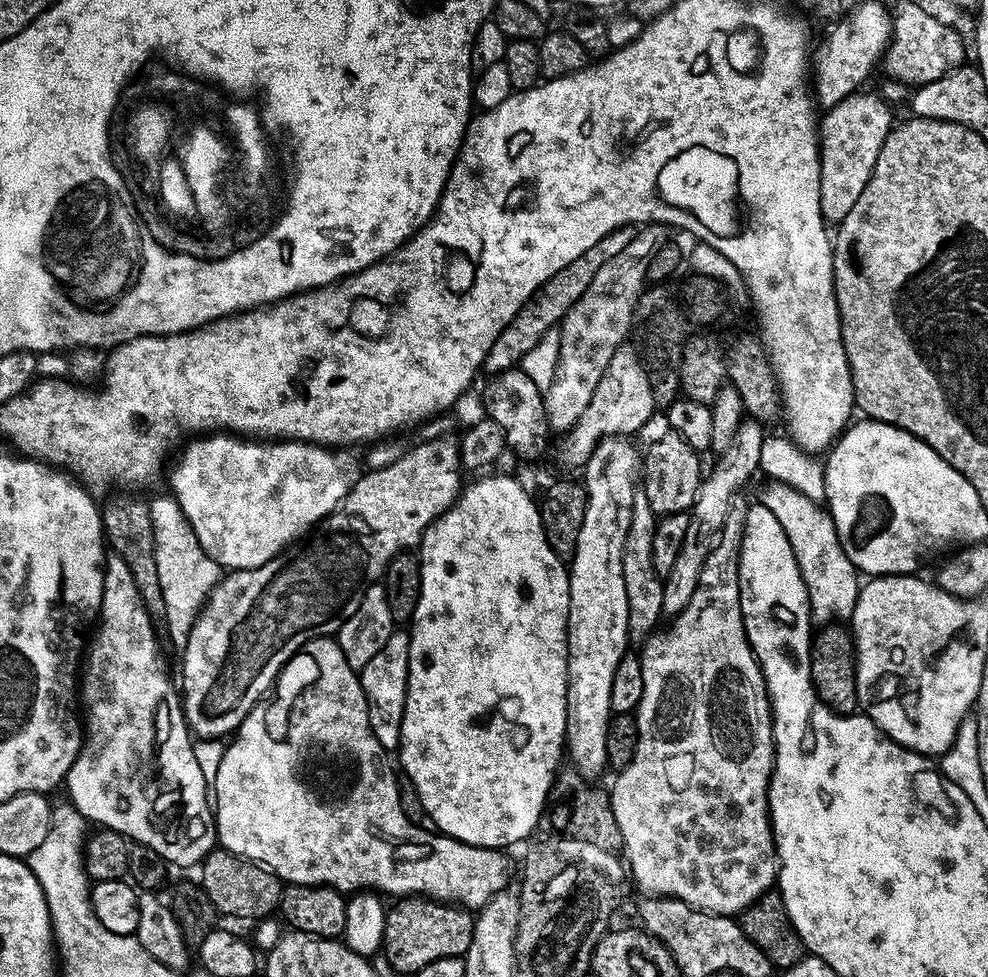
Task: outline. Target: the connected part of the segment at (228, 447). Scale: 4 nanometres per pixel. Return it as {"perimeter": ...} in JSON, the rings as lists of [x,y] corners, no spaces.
{"perimeter":[[[204,434],[189,439],[184,446],[184,453],[172,468],[170,492],[188,519],[202,550],[206,550],[224,570],[257,568],[307,537],[340,505],[342,498],[350,494],[362,475],[361,457],[359,460],[352,453],[355,451],[344,446],[309,444],[303,440],[261,442],[236,434]]]}

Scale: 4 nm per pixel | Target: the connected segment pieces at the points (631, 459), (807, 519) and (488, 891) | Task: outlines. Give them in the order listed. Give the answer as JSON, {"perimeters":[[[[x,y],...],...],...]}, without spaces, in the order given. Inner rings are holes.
{"perimeters":[[[[607,436],[600,441],[590,454],[590,458],[582,466],[582,483],[586,494],[586,514],[582,518],[582,530],[578,530],[578,542],[574,554],[570,558],[568,568],[568,581],[570,582],[570,610],[568,611],[568,705],[566,706],[566,756],[572,759],[571,767],[585,778],[597,778],[608,768],[606,758],[606,730],[608,721],[612,719],[614,713],[610,706],[610,682],[614,682],[614,670],[618,670],[618,662],[629,651],[630,641],[628,639],[628,611],[626,610],[626,581],[622,578],[622,546],[626,546],[626,530],[630,530],[630,514],[634,508],[634,498],[638,495],[638,477],[642,472],[642,452],[631,444],[628,436]]],[[[768,482],[761,490],[758,500],[766,506],[766,510],[770,510],[770,514],[774,514],[774,518],[778,518],[782,530],[786,530],[786,538],[790,538],[794,558],[808,588],[811,619],[817,625],[823,626],[851,617],[862,580],[859,580],[861,577],[858,570],[846,554],[844,541],[840,539],[831,516],[817,501],[806,498],[806,494],[779,482]]],[[[320,636],[316,640],[304,643],[303,648],[295,652],[291,660],[286,661],[284,667],[280,669],[271,696],[272,701],[268,705],[265,703],[263,707],[253,708],[252,713],[240,723],[234,735],[227,741],[228,749],[221,754],[220,761],[216,764],[214,819],[216,838],[223,851],[233,852],[235,856],[240,856],[243,860],[252,860],[255,864],[263,864],[268,871],[288,884],[321,884],[323,888],[334,888],[345,894],[371,890],[377,894],[389,892],[392,898],[426,896],[430,900],[442,900],[469,910],[483,908],[496,893],[503,892],[509,887],[508,860],[504,857],[503,851],[494,848],[475,848],[473,844],[463,844],[461,840],[455,840],[452,836],[443,835],[436,830],[427,832],[426,829],[420,828],[424,826],[406,818],[400,805],[397,773],[392,773],[392,768],[388,765],[389,757],[378,742],[378,738],[374,738],[372,733],[366,694],[360,685],[357,669],[349,666],[346,654],[342,654],[340,645],[332,636]]]]}

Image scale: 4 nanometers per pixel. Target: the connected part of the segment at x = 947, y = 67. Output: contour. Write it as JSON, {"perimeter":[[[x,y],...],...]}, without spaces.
{"perimeter":[[[904,4],[897,12],[895,10],[892,37],[882,57],[882,68],[884,66],[884,72],[892,82],[911,86],[929,84],[964,63],[964,40],[950,25],[935,20],[926,9],[916,4]]]}

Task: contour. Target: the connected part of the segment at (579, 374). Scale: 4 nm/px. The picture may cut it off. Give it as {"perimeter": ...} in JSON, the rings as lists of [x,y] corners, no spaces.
{"perimeter":[[[646,224],[637,231],[636,237],[618,253],[618,258],[610,258],[602,270],[598,270],[594,282],[578,298],[560,328],[560,361],[552,379],[552,385],[546,390],[544,401],[548,411],[548,426],[553,433],[567,434],[582,418],[582,410],[590,406],[610,358],[620,349],[620,345],[629,339],[628,331],[636,320],[636,307],[644,296],[644,284],[649,283],[648,267],[650,258],[661,244],[665,243],[665,225]]]}

